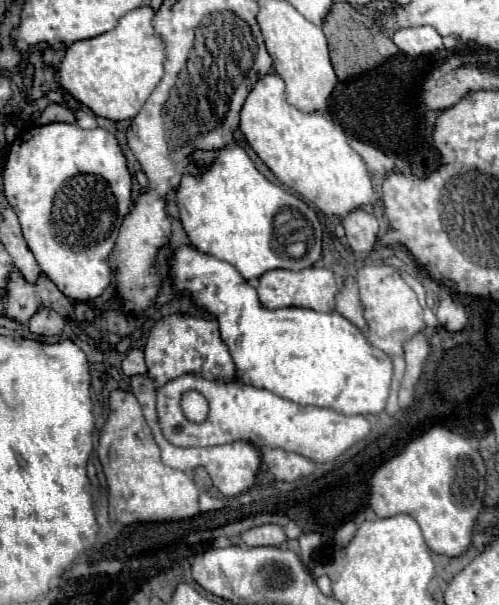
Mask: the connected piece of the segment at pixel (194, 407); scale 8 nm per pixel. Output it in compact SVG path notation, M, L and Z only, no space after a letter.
M189 391L183 395L181 409L183 409L183 415L187 415L187 419L191 419L191 423L203 423L207 419L207 411L209 411L205 397L195 391Z

